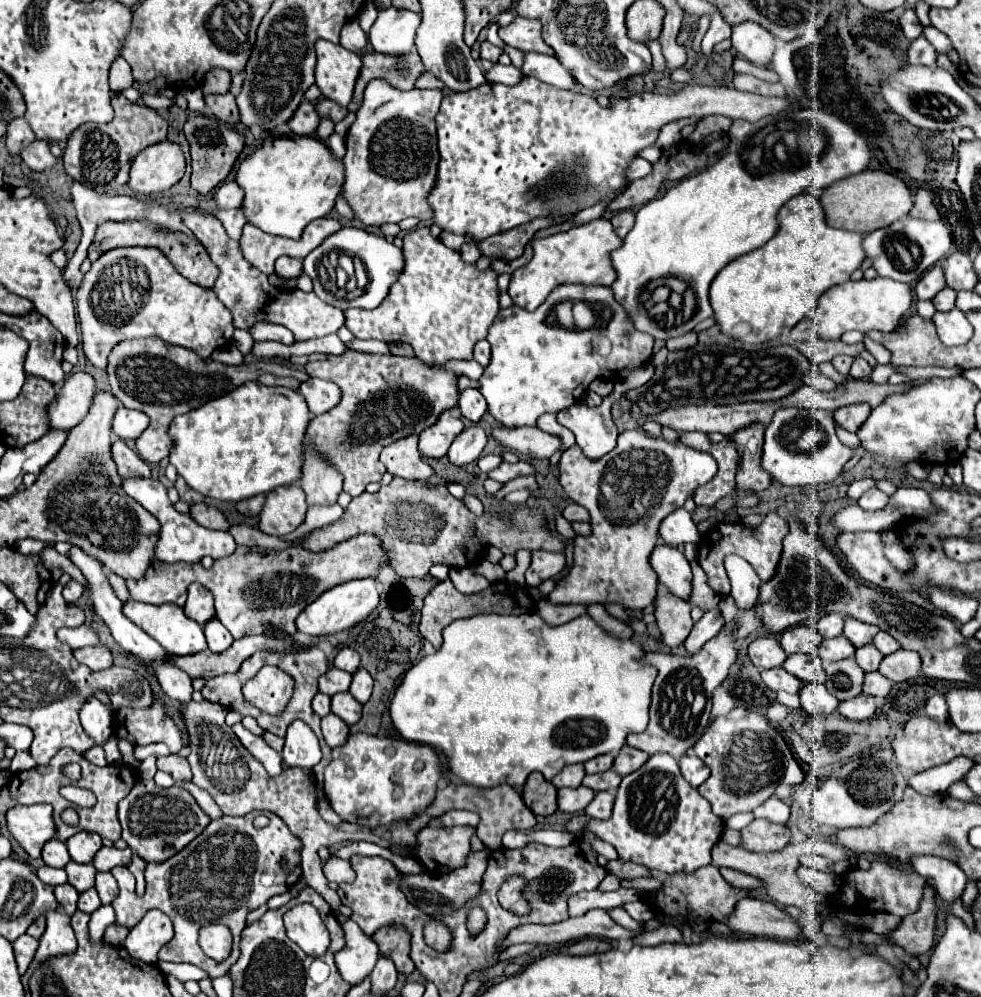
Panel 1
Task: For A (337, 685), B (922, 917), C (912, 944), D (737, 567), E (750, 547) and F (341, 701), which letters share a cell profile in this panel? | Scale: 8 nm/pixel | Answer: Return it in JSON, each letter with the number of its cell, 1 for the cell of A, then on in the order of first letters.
{"A":1,"B":2,"C":2,"D":3,"E":4,"F":5}

